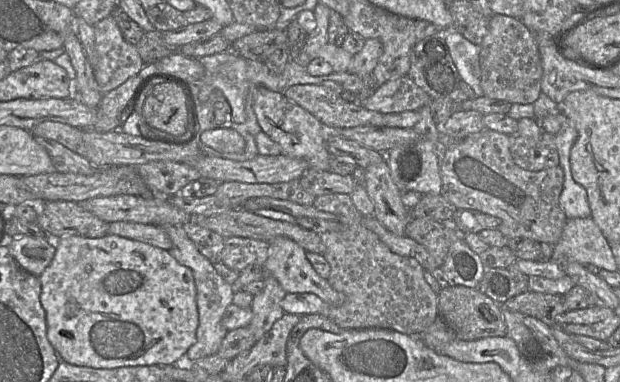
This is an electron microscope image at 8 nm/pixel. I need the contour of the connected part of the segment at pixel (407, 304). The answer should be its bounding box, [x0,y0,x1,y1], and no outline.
[312,194,439,336]

